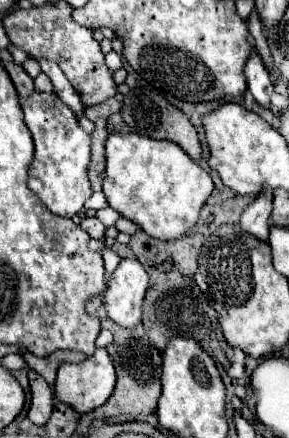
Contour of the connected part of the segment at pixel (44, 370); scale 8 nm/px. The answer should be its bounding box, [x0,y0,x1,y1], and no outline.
[24,350,86,386]

